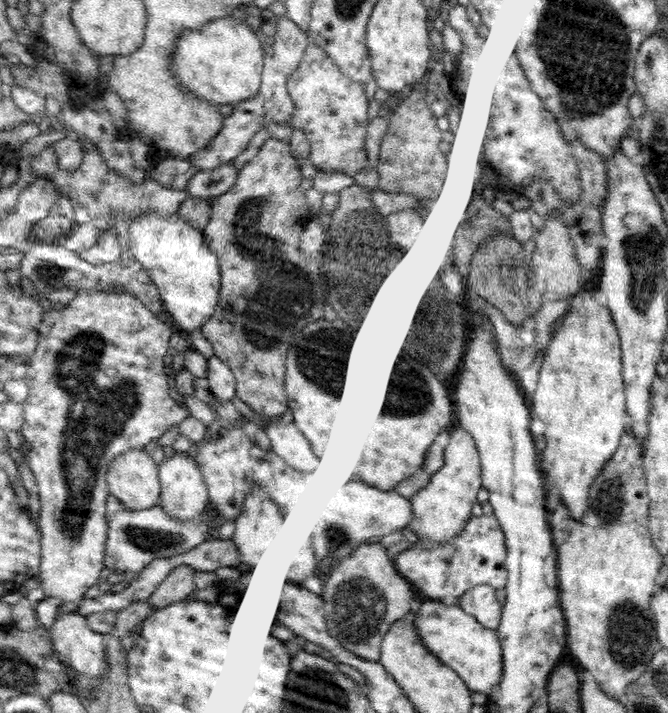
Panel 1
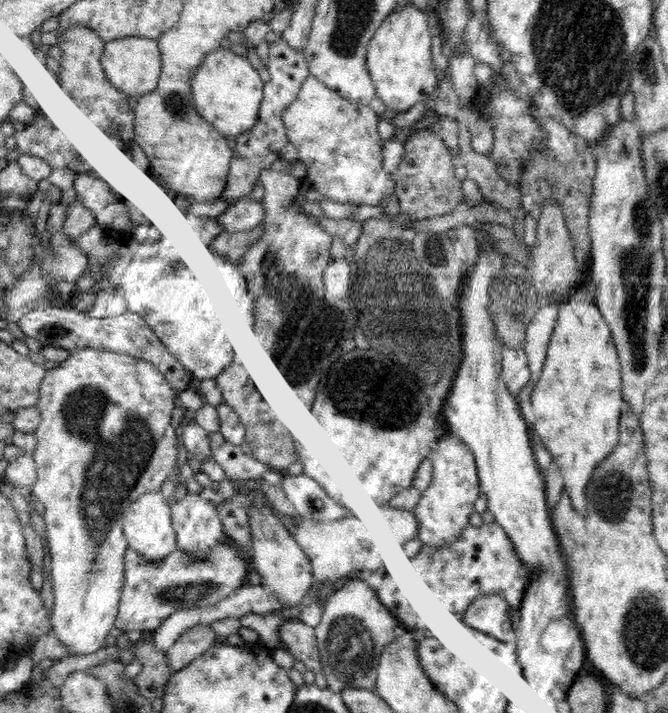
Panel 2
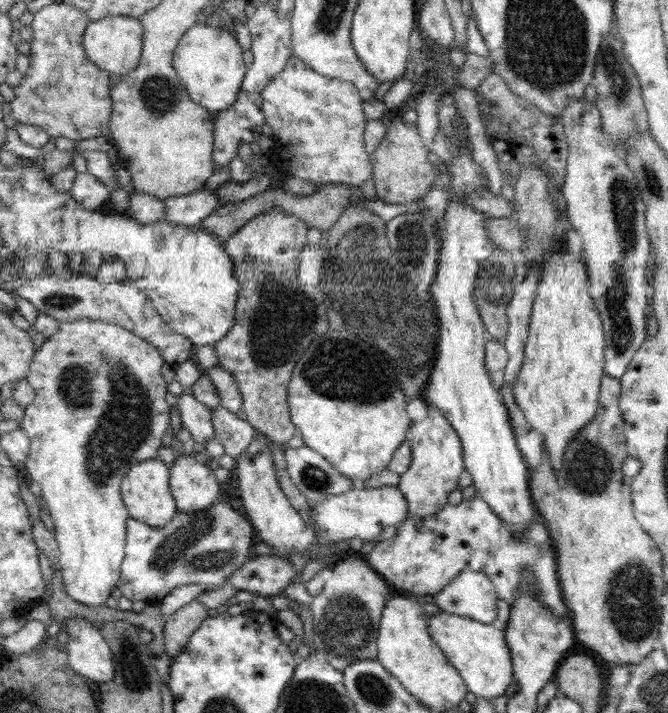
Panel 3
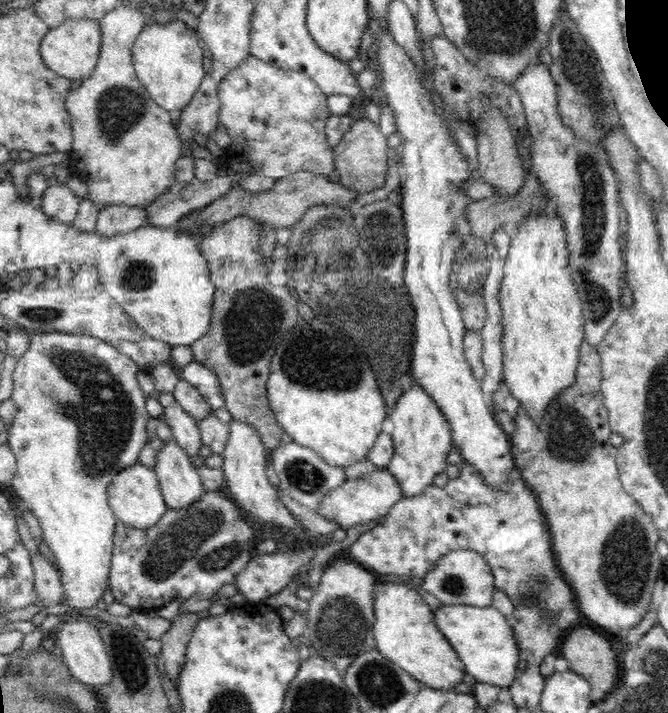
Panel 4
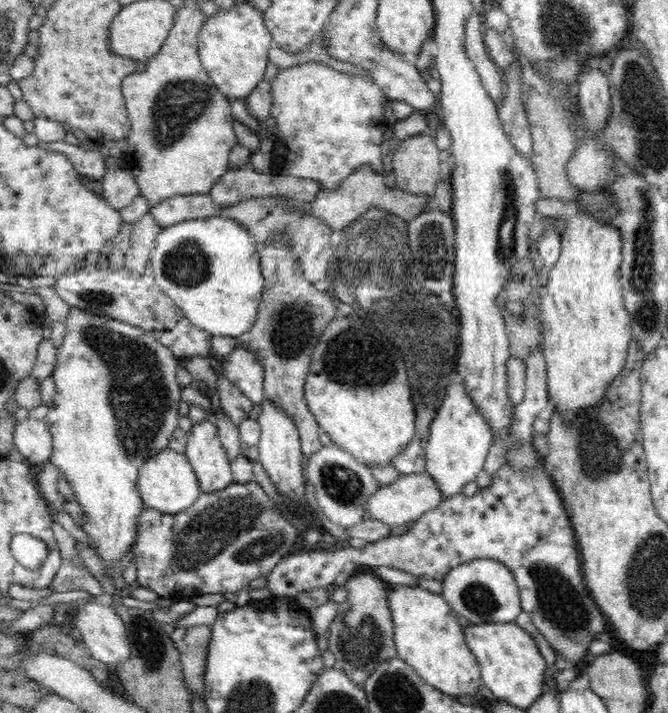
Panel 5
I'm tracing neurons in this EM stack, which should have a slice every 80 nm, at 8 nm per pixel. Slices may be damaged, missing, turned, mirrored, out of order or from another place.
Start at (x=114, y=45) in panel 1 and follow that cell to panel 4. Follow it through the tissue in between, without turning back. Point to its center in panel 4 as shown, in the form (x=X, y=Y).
(x=74, y=51)

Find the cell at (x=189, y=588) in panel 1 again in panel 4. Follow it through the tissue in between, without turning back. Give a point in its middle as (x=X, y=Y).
(x=174, y=643)

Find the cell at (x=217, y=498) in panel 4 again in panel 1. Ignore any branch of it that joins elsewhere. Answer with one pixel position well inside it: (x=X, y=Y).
(x=138, y=538)

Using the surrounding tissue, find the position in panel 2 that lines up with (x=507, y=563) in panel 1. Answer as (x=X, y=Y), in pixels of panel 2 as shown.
(x=515, y=576)

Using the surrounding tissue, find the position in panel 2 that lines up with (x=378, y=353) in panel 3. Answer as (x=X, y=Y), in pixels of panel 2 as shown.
(x=399, y=368)

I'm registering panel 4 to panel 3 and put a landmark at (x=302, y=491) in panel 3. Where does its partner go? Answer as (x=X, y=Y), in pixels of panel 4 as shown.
(x=290, y=487)

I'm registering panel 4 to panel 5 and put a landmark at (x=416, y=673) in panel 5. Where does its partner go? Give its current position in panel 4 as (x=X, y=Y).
(x=399, y=664)

